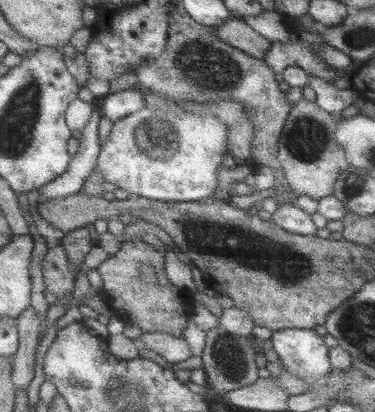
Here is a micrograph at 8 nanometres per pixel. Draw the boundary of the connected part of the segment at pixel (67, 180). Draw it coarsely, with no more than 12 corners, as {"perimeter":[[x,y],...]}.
{"perimeter":[[104,97],[90,124],[70,168],[39,189],[42,198],[62,199],[80,193],[96,172],[103,146],[100,120]]}

